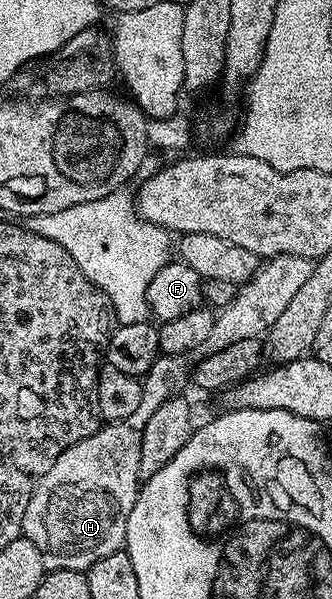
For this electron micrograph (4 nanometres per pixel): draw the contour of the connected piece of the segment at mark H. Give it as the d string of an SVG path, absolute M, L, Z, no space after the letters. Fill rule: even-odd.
M275 255L267 258L265 262L258 268L258 272L254 274L246 283L241 284L237 288L234 298L224 305L214 316L214 324L208 333L207 339L200 341L200 345L196 345L196 349L185 351L183 355L164 355L159 354L157 361L152 365L152 369L142 379L142 392L140 393L140 406L136 408L136 413L132 413L132 417L124 417L115 423L106 423L99 426L98 432L92 437L84 437L84 441L76 441L76 445L72 445L68 449L64 449L64 453L60 453L60 457L56 457L56 461L52 465L52 469L48 469L48 473L42 475L42 479L34 487L32 497L28 501L28 509L24 509L24 521L22 522L22 535L28 541L32 541L32 545L36 545L39 550L42 564L47 569L59 571L60 569L72 569L73 571L87 572L96 561L100 561L100 557L108 557L108 553L116 553L123 550L126 541L126 526L128 525L128 513L132 513L132 505L138 496L140 480L138 478L138 469L140 467L140 441L144 437L144 425L148 425L148 420L152 418L152 413L156 413L156 409L160 409L160 405L164 405L164 401L169 399L177 399L183 394L182 391L192 383L194 367L200 361L204 361L204 357L208 357L212 353L220 353L220 349L228 349L228 345L233 345L236 341L244 341L245 339L257 339L265 336L269 332L272 325L276 325L276 317L280 317L280 313L284 313L284 309L288 309L288 304L292 302L292 296L304 286L304 281L308 281L308 277L312 277L312 269L314 263L309 259L300 257L299 255Z

